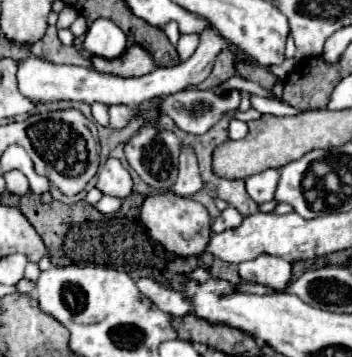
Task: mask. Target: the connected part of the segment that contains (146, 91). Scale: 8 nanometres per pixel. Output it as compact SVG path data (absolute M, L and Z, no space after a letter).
M214 28L204 30L204 34L200 34L200 46L186 62L180 62L178 66L172 66L172 68L156 68L154 72L144 74L140 78L122 78L122 76L114 76L114 74L100 74L100 72L84 68L84 66L58 66L48 60L30 56L18 66L16 80L18 80L20 94L24 94L26 98L32 98L34 102L80 100L86 104L102 102L106 106L110 106L110 104L126 104L126 106L132 104L134 106L144 100L150 100L154 96L170 96L180 90L198 86L200 82L204 82L208 78L208 74L216 62L216 56L226 46L228 46L228 40L224 36L220 36L218 30L214 30Z

